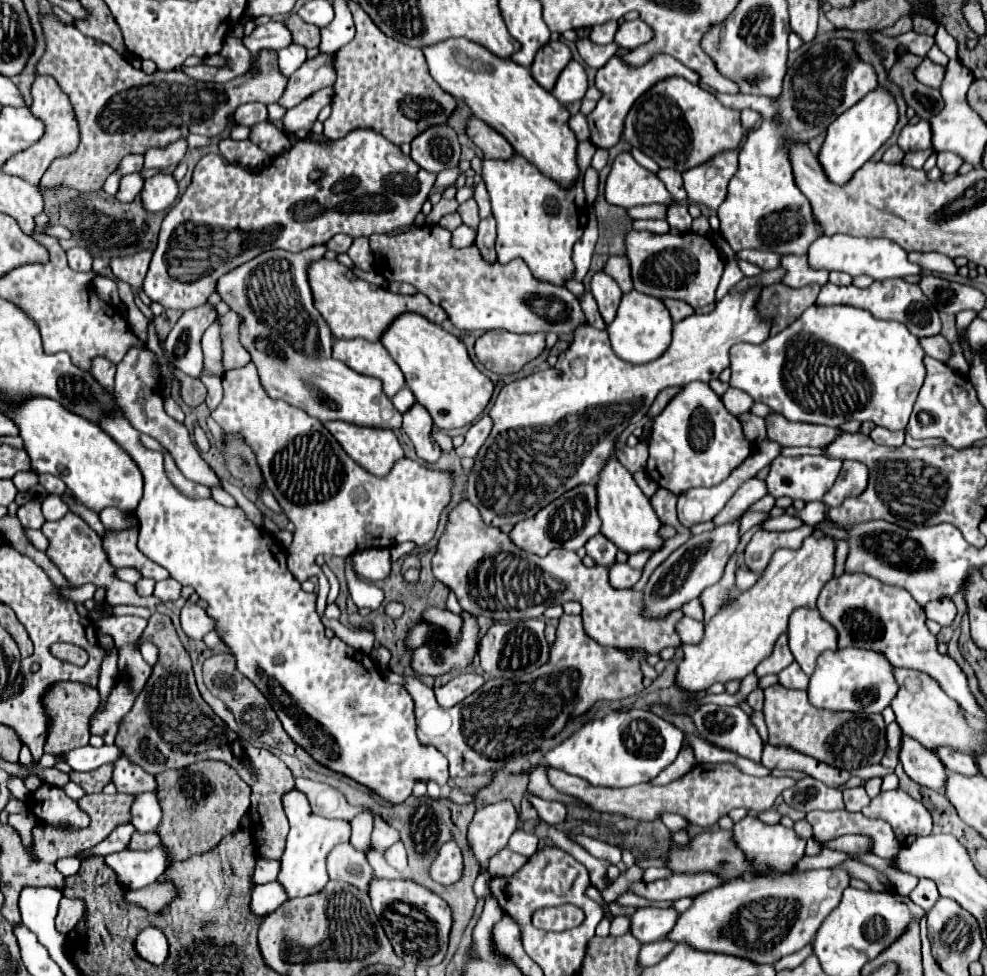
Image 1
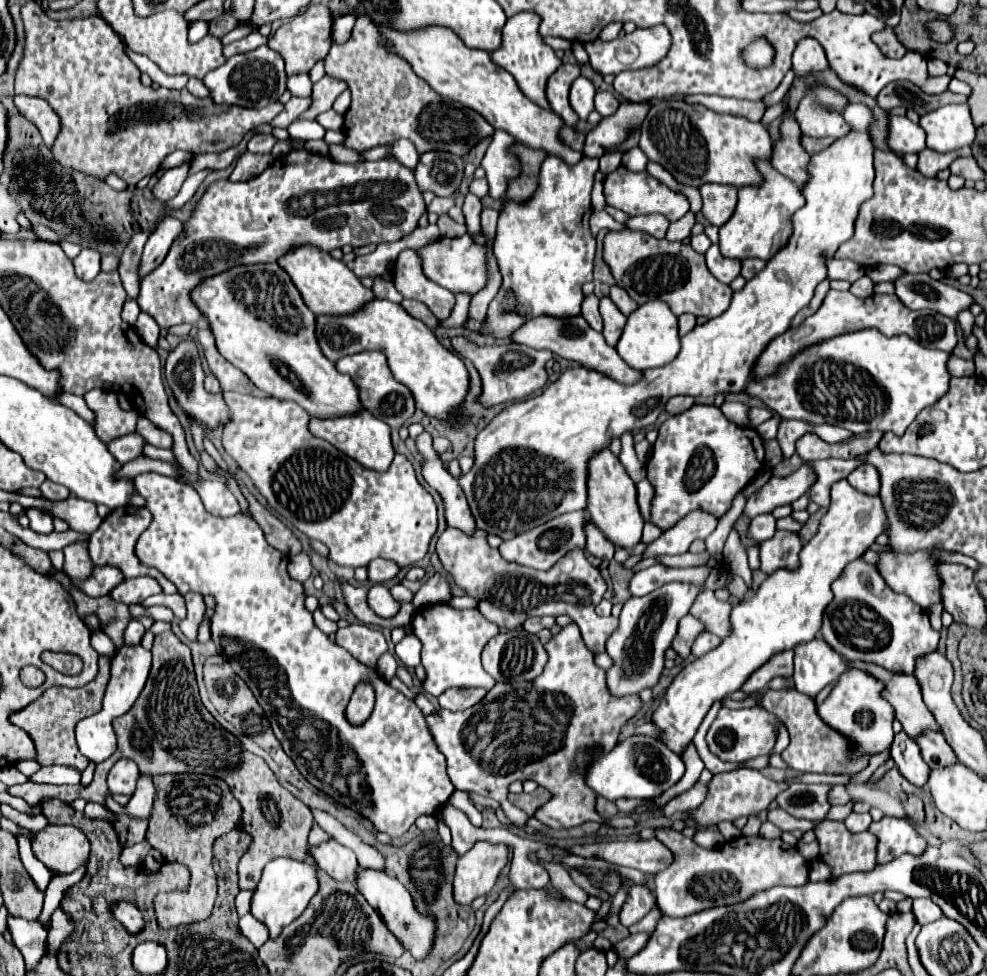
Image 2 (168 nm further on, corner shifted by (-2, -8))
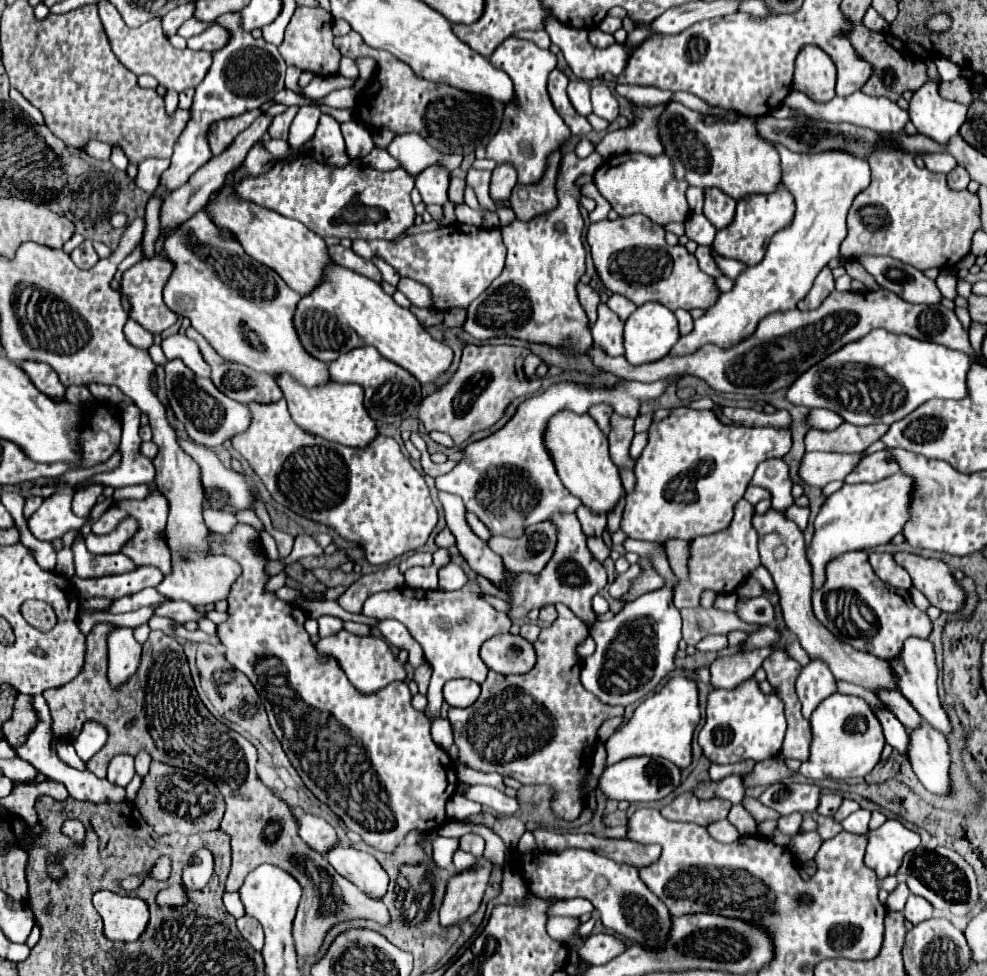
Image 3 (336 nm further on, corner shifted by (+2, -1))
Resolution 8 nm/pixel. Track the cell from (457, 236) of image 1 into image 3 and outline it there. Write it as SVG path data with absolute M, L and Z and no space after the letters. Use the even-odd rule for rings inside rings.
M452 223L436 231L410 235L398 243L392 241L364 241L354 239L354 251L366 259L380 255L390 263L400 277L410 277L428 285L432 293L434 307L438 311L448 311L456 307L468 307L504 269L506 249L500 237L500 229L484 229L474 225Z

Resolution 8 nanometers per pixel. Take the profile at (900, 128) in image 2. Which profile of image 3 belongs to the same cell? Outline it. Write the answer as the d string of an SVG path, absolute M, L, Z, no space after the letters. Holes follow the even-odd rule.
M792 90L783 101L783 104L801 110L805 116L811 119L823 119L830 123L854 123L860 127L870 127L876 133L902 133L908 119L908 111L900 109L894 101L888 101L886 97L868 97L862 91L848 95L848 97L834 97L832 101L823 104L815 103L805 94Z

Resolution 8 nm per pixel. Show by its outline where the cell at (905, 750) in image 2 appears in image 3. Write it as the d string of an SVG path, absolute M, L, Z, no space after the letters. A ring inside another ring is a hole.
M874 709L882 727L884 727L884 737L886 743L892 745L898 753L902 753L904 757L908 757L908 747L910 747L910 735L904 729L904 725L896 719L896 715L888 709Z

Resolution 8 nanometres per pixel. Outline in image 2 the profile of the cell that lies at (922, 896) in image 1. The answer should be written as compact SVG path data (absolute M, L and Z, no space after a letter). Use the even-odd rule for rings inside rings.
M916 898L912 904L914 904L914 910L912 910L912 912L914 912L916 922L918 922L920 926L930 924L930 922L942 918L940 906L936 906L936 904L934 904L932 900L928 900L928 898Z

